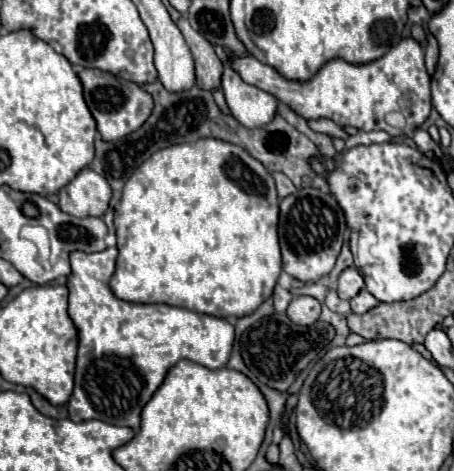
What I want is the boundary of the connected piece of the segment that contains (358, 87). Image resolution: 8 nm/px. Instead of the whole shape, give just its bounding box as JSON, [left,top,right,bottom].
[230,38,432,136]

